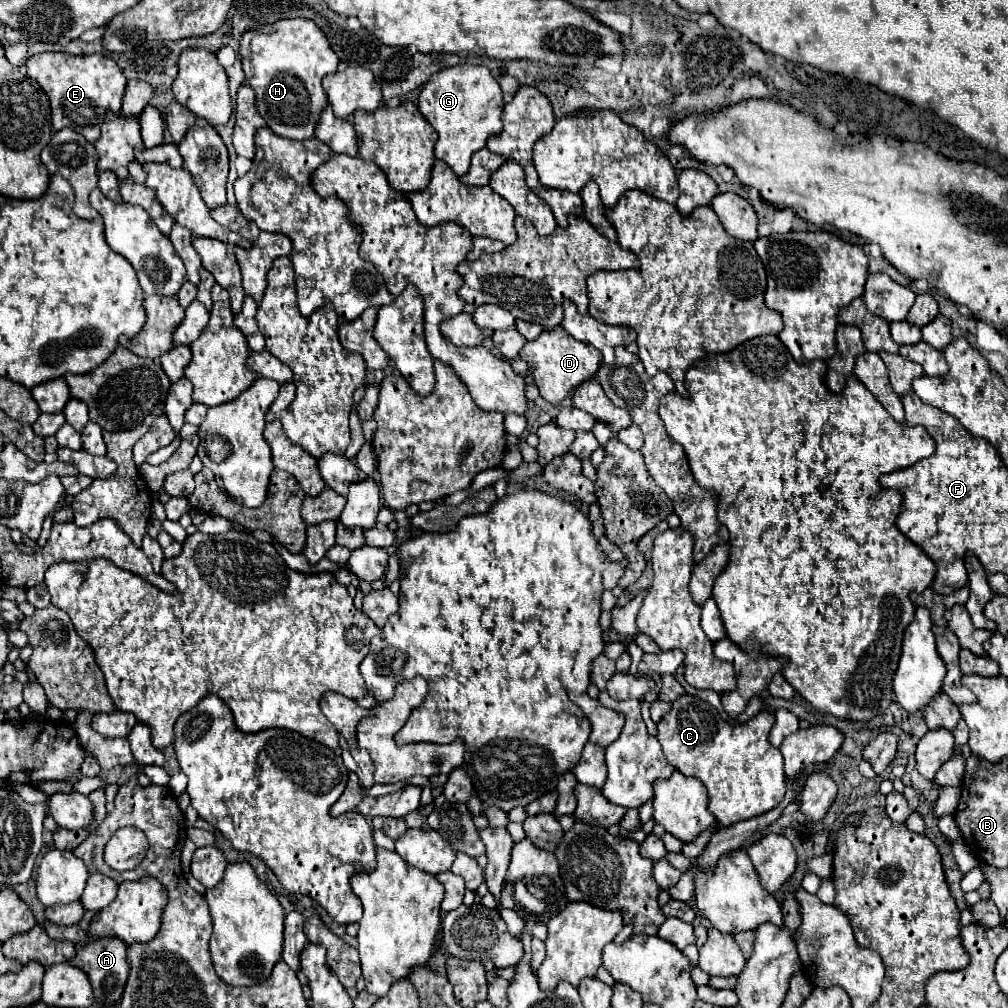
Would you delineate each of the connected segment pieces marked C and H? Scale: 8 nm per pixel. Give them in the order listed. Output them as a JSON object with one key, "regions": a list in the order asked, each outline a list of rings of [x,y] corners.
{"regions":[[[[681,696],[669,714],[657,722],[657,740],[667,762],[685,776],[699,778],[709,792],[709,812],[721,826],[759,816],[777,806],[785,796],[783,756],[767,740],[775,716],[767,710],[751,720],[731,726],[713,706],[697,696]]],[[[289,18],[265,28],[253,28],[241,38],[241,60],[247,84],[255,90],[255,104],[267,126],[281,138],[307,140],[327,106],[321,78],[337,70],[339,58],[313,20]]]]}

